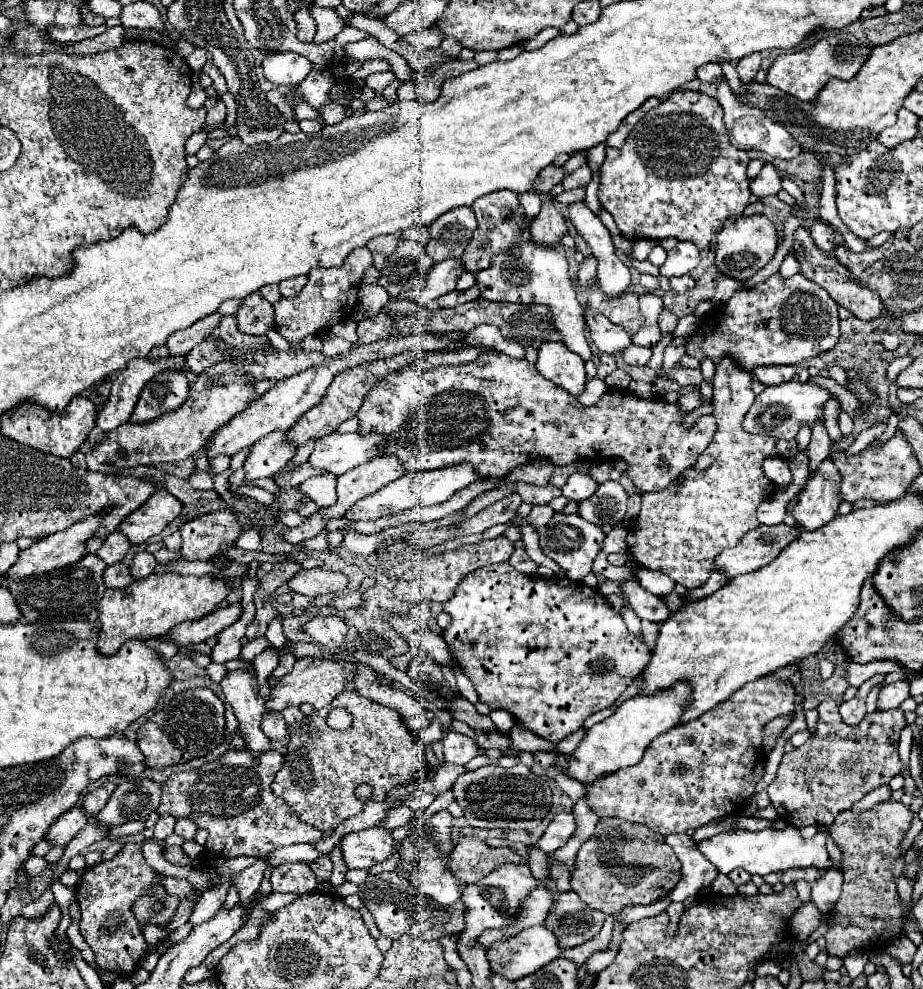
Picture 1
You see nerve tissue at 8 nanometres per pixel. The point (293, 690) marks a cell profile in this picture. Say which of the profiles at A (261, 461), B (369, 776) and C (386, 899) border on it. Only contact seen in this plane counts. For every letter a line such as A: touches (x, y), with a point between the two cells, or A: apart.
A: apart
B: touches (330, 701)
C: apart

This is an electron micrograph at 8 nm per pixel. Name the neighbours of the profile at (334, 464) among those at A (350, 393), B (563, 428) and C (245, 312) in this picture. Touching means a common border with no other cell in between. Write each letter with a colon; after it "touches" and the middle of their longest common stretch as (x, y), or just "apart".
A: touches (327, 434)
B: touches (377, 435)
C: apart

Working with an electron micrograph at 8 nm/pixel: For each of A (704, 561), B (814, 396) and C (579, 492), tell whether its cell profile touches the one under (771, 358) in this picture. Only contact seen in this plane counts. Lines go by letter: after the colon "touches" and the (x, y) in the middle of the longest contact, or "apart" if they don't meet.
A: touches (734, 365)
B: apart
C: apart

